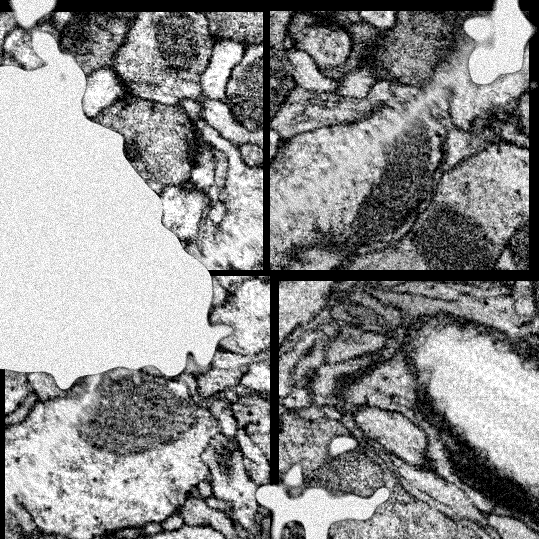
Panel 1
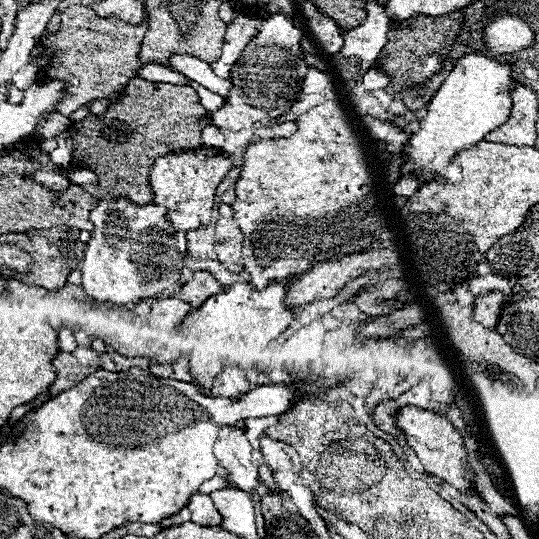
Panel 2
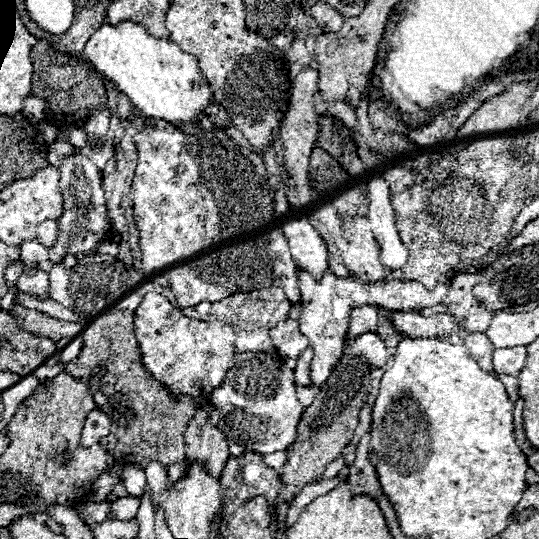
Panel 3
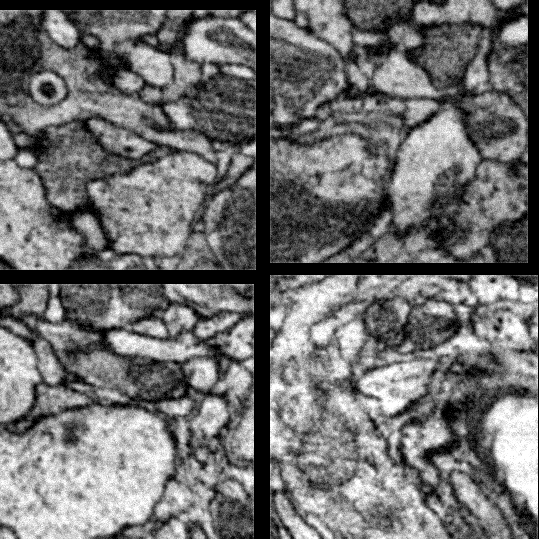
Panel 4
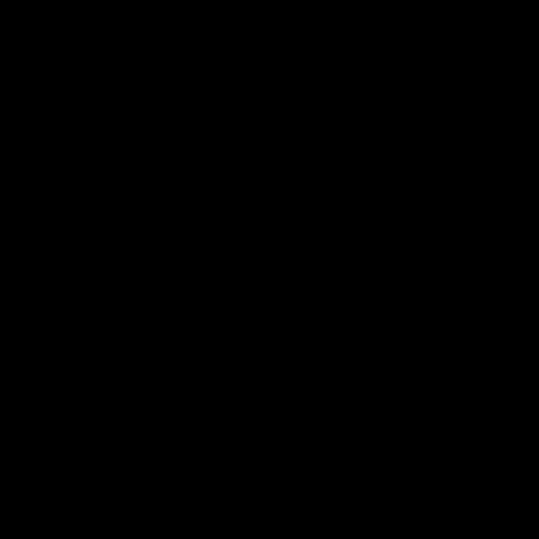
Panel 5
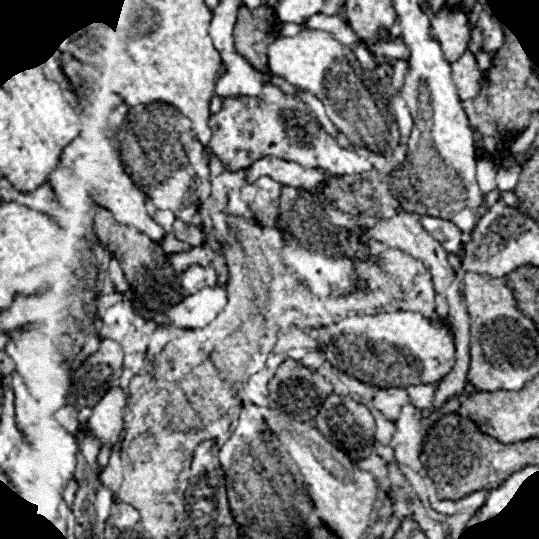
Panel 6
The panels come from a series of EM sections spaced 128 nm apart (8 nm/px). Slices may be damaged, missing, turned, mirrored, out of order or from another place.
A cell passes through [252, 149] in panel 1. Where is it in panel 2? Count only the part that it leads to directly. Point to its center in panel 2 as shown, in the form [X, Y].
[277, 131]

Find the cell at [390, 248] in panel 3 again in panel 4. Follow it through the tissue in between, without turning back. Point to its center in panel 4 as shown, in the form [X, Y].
[398, 384]

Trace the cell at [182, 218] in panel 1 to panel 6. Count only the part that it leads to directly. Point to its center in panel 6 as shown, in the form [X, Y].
[246, 130]

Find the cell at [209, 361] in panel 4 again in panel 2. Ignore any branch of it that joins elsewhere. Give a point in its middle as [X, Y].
[233, 383]

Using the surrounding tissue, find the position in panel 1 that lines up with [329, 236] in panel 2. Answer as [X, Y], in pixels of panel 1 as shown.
[307, 255]

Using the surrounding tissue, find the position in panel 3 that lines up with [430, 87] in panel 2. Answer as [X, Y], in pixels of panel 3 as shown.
[95, 82]

